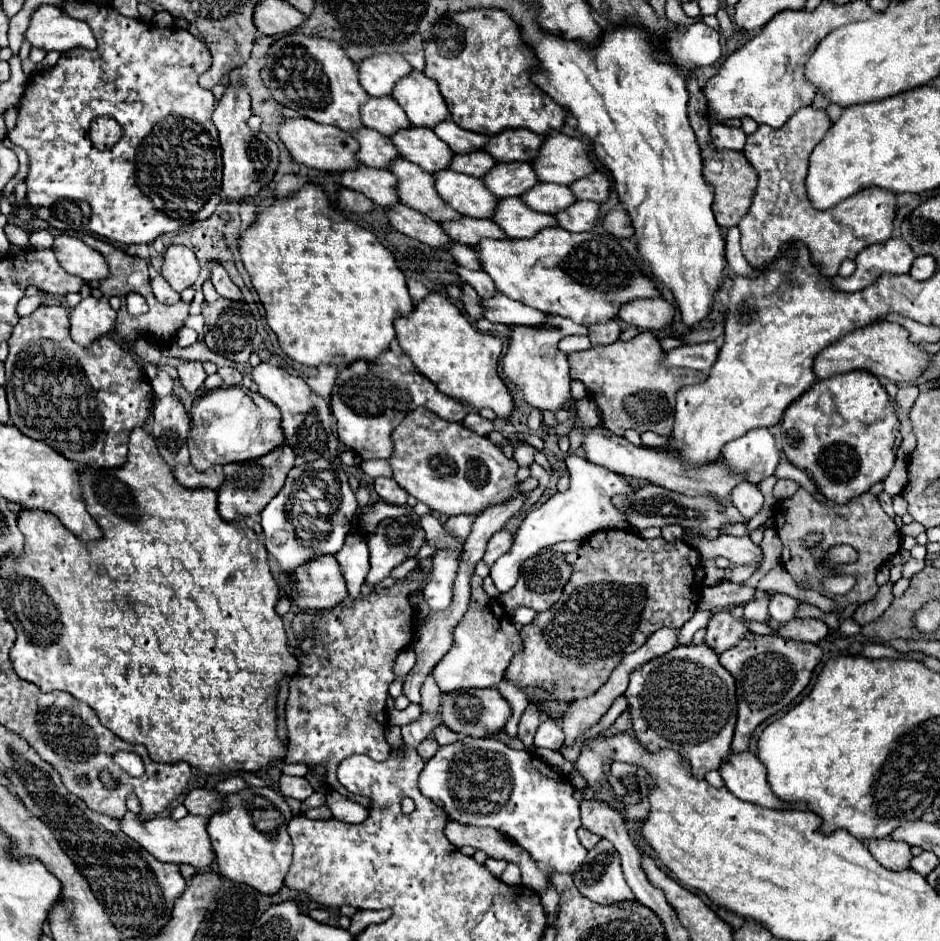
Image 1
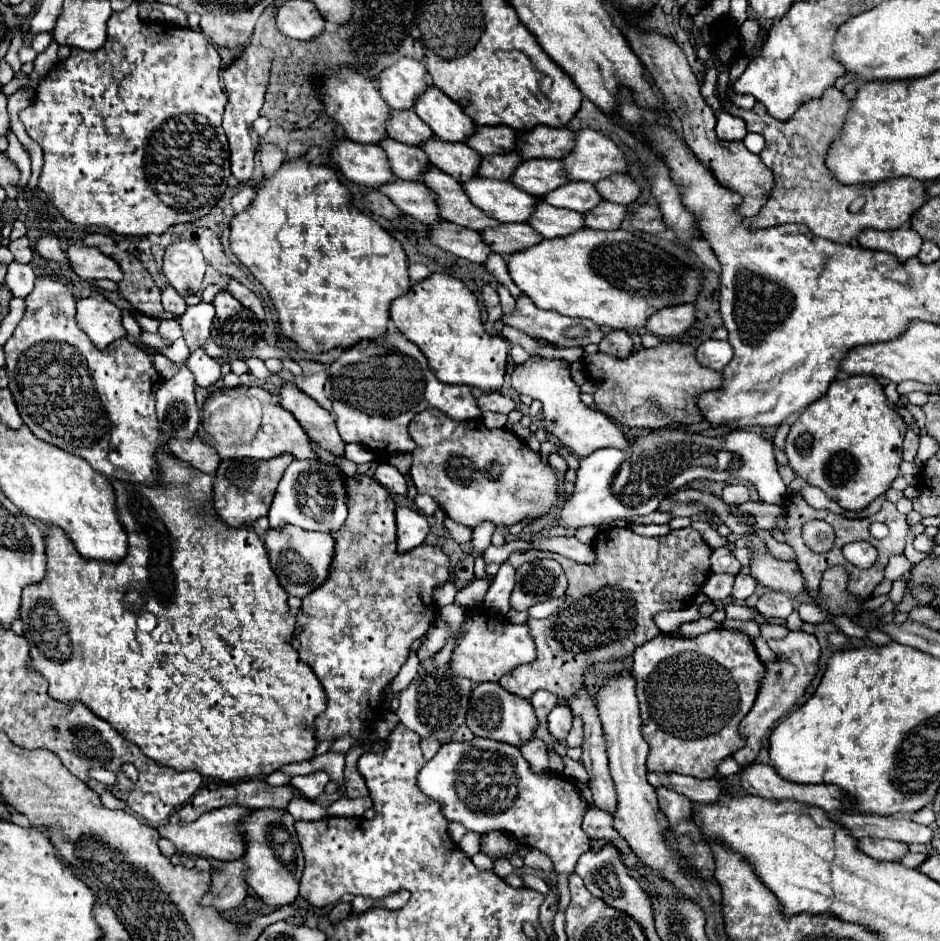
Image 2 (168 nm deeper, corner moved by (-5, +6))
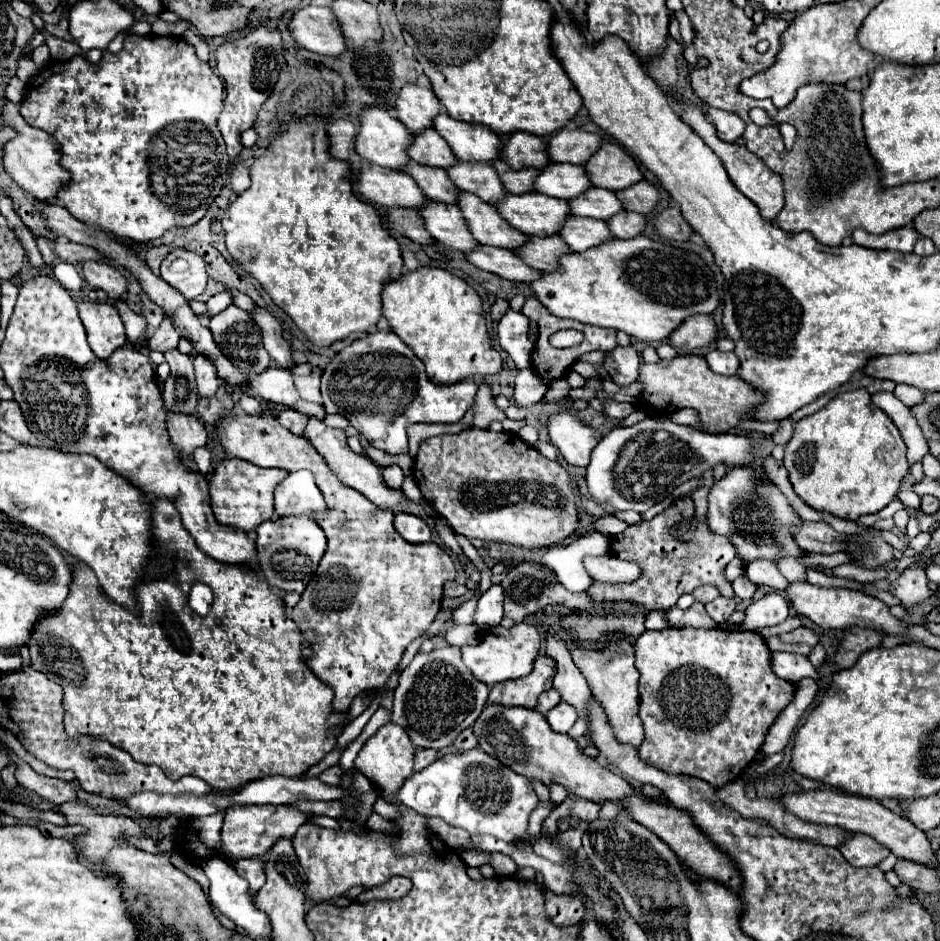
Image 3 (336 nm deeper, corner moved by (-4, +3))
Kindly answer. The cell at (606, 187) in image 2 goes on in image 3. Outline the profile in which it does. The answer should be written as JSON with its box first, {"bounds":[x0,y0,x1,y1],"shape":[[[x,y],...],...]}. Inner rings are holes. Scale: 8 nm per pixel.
{"bounds":[617,180,659,214],"shape":[[[641,180],[641,182],[625,188],[625,190],[619,190],[617,198],[623,202],[625,210],[639,212],[639,214],[649,214],[659,204],[659,192],[647,180]]]}

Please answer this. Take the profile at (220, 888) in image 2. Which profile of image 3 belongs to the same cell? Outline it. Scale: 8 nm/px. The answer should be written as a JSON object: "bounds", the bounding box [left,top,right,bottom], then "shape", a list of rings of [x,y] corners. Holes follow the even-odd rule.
{"bounds":[235,858,265,894],"shape":[[[247,858],[235,864],[235,870],[241,878],[249,882],[249,892],[257,894],[265,884],[265,858]]]}

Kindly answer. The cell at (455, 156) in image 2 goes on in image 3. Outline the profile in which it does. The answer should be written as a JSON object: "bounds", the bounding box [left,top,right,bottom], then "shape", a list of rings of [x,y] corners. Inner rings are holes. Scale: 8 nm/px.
{"bounds":[447,162,507,204],"shape":[[[457,162],[453,168],[447,170],[447,174],[459,190],[477,194],[481,200],[489,204],[497,204],[501,196],[507,196],[505,186],[499,182],[501,178],[497,176],[497,170],[489,164]]]}

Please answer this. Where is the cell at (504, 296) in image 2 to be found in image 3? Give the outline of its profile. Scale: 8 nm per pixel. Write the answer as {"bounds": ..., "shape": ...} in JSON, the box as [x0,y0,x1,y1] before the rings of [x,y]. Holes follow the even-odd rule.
{"bounds":[497,310,533,370],"shape":[[[509,310],[499,320],[499,328],[497,328],[499,344],[513,358],[513,362],[519,370],[531,368],[533,342],[529,342],[527,332],[529,332],[529,320],[521,312]]]}

